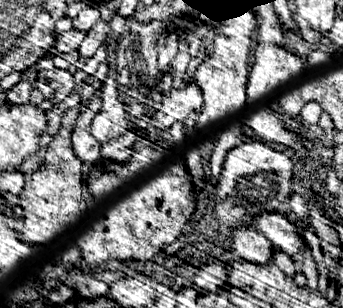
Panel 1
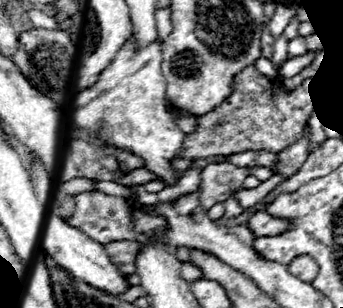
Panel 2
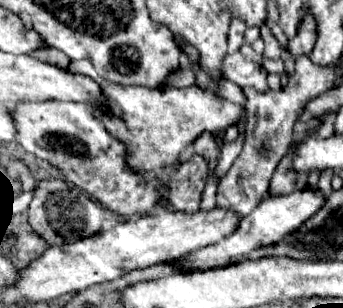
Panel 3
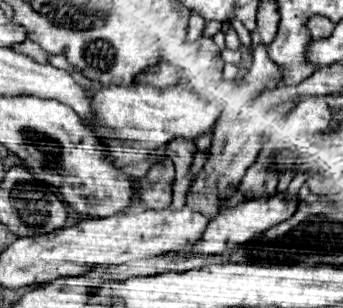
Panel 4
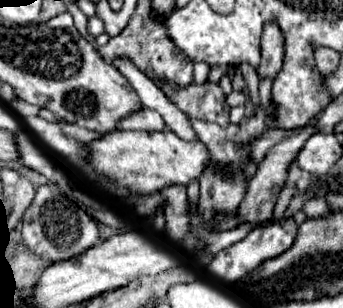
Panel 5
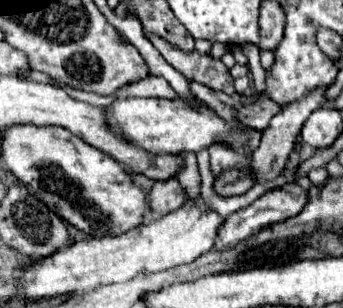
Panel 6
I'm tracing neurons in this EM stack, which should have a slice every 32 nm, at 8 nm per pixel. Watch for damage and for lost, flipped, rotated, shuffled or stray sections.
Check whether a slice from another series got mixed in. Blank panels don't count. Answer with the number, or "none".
1

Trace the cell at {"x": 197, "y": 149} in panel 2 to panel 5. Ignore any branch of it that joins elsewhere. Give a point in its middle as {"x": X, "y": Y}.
{"x": 143, "y": 40}

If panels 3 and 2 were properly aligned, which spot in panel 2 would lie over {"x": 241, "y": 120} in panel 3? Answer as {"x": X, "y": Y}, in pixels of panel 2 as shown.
{"x": 167, "y": 192}

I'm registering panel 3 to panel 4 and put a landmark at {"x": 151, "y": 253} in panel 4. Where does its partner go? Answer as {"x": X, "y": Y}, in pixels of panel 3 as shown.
{"x": 188, "y": 253}

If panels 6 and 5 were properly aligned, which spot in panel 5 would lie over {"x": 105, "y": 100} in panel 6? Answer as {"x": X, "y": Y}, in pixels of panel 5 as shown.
{"x": 99, "y": 135}

